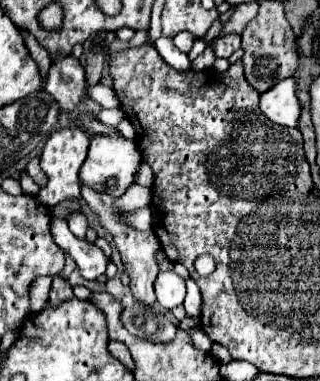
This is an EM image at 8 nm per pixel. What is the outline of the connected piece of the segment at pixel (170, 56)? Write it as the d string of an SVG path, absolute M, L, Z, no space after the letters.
M161 36L159 40L155 40L153 46L157 48L157 52L161 54L161 58L163 58L171 68L177 68L179 72L187 72L187 70L191 70L191 62L189 62L187 54L179 52L179 50L175 48L175 44L173 44L171 38Z

